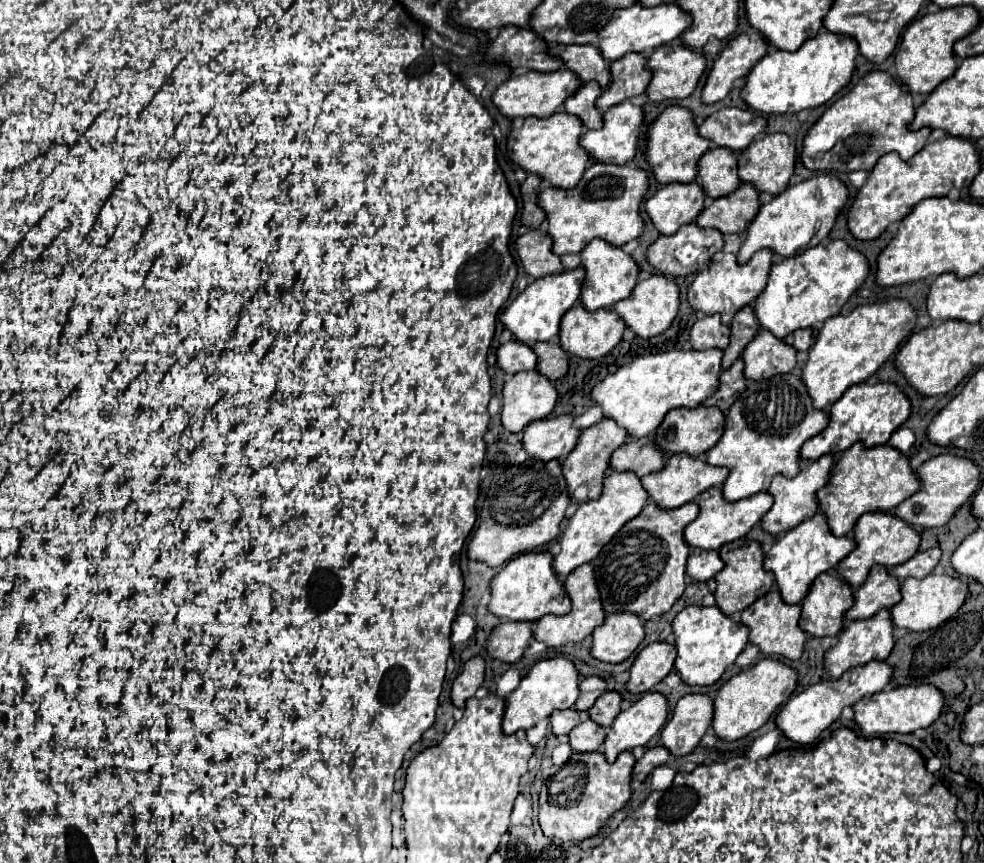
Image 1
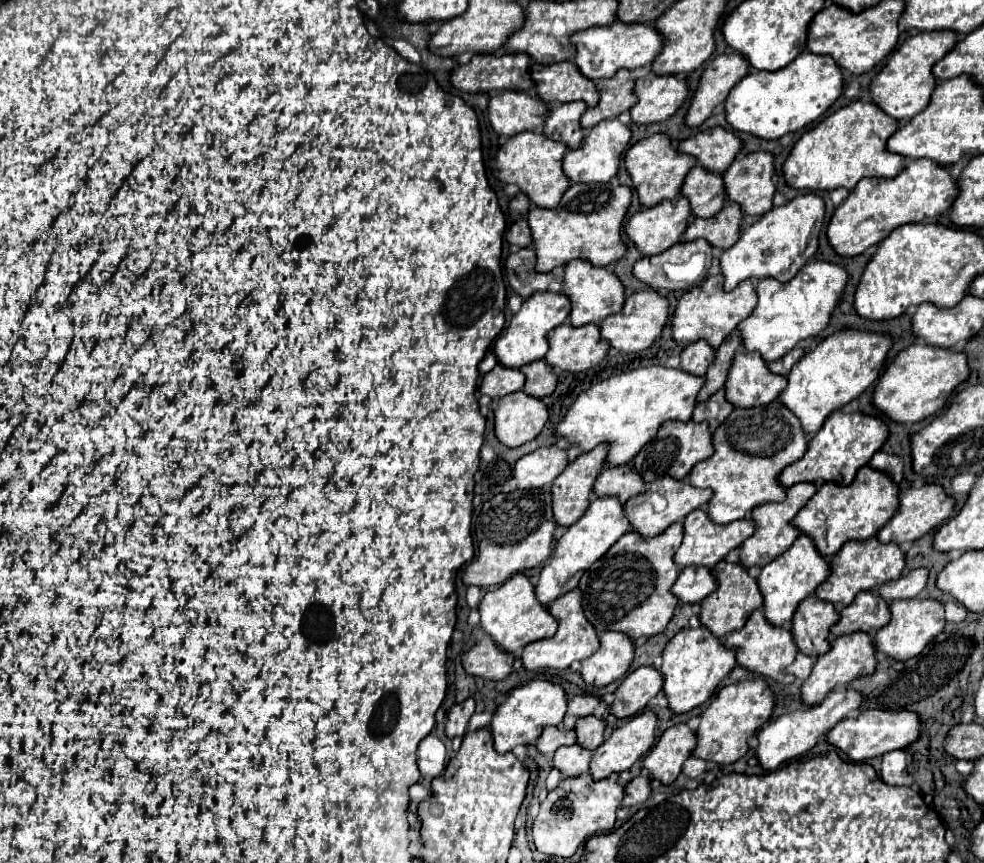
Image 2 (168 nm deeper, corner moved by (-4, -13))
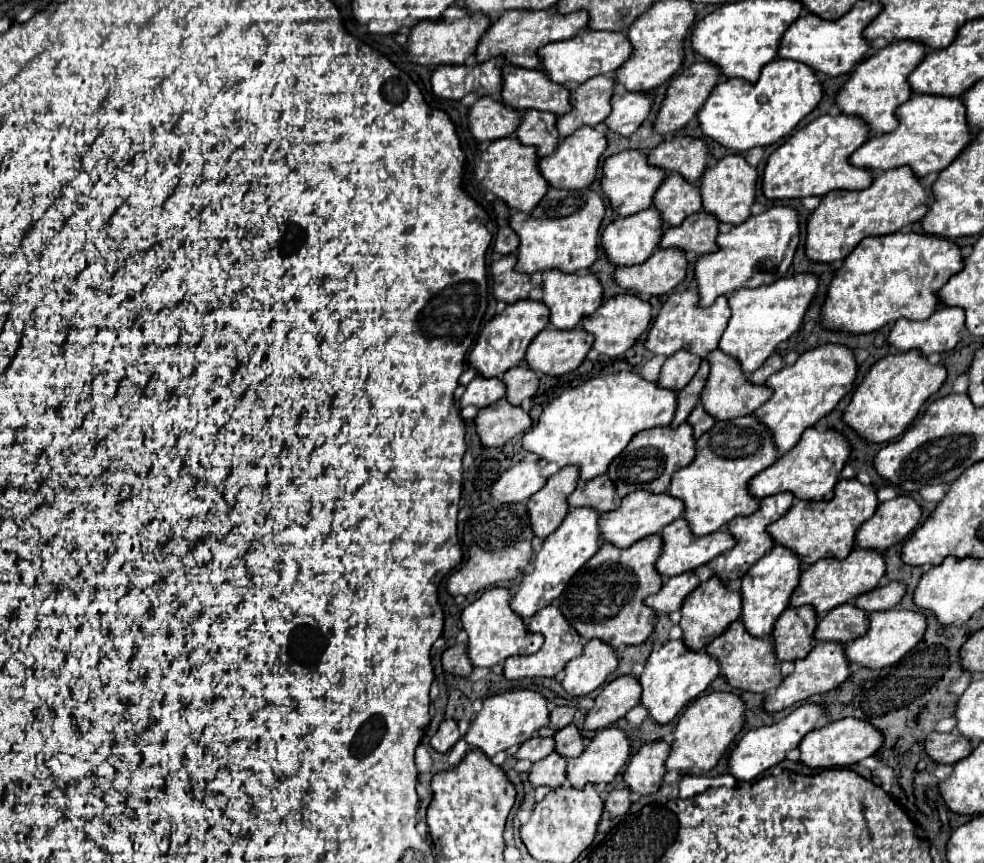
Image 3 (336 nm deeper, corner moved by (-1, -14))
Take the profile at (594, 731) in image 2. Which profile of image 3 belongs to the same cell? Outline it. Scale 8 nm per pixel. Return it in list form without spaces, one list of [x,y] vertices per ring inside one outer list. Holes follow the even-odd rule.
[[[568,724],[564,730],[558,730],[558,734],[554,734],[554,740],[556,740],[556,752],[560,752],[566,758],[576,758],[578,754],[582,754],[586,738],[574,724]]]

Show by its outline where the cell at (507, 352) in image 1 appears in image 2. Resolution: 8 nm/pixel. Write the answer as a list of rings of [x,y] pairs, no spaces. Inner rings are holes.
[[[495,365],[493,371],[489,371],[481,385],[479,385],[479,393],[487,395],[491,399],[499,399],[503,395],[521,391],[521,385],[525,383],[525,377],[521,377],[519,369],[505,369],[501,365]]]

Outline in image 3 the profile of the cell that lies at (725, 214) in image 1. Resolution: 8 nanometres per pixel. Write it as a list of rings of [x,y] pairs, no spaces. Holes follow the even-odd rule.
[[[704,210],[698,214],[688,216],[680,226],[668,228],[660,240],[660,248],[682,248],[686,252],[696,254],[708,254],[718,250],[716,238],[718,238],[718,226],[720,222],[716,218],[710,218]]]

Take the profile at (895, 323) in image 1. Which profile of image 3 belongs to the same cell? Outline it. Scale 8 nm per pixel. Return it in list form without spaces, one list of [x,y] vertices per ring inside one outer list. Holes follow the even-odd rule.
[[[824,344],[804,352],[796,364],[782,368],[766,380],[766,386],[774,390],[772,398],[760,406],[754,414],[774,434],[780,454],[790,452],[802,438],[804,430],[814,426],[822,416],[830,414],[836,404],[854,388],[858,374],[858,362],[854,352],[842,344]]]

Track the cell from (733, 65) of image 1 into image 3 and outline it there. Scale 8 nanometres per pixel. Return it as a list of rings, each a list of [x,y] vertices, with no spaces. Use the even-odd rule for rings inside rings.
[[[696,62],[690,68],[682,70],[680,76],[670,82],[670,88],[666,92],[666,98],[662,102],[658,118],[654,122],[654,130],[664,136],[680,132],[690,120],[694,120],[698,116],[698,106],[702,106],[702,102],[706,102],[706,94],[710,94],[710,90],[714,90],[714,82],[720,82],[720,80],[722,80],[722,74],[718,74],[718,70],[714,70],[714,66],[710,66],[710,62]]]

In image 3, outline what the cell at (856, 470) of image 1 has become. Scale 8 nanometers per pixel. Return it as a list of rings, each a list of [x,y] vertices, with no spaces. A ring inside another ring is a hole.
[[[858,478],[840,480],[834,488],[834,498],[824,502],[816,500],[794,500],[794,506],[774,524],[768,526],[770,536],[776,544],[782,544],[798,556],[804,564],[814,564],[820,558],[846,558],[856,540],[858,528],[876,514],[878,510],[878,498],[872,484],[862,484]]]

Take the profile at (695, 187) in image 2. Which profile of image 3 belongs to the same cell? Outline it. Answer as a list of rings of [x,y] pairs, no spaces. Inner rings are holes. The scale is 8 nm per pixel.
[[[668,174],[666,180],[662,182],[662,186],[658,188],[656,196],[654,196],[654,208],[660,210],[666,224],[678,226],[690,214],[696,214],[702,210],[702,198],[698,198],[698,186],[686,182],[680,174]]]

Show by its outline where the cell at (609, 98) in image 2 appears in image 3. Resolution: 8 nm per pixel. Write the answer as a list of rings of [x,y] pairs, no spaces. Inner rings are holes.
[[[594,76],[572,92],[572,112],[558,118],[560,136],[570,136],[582,126],[596,126],[610,116],[614,78]]]

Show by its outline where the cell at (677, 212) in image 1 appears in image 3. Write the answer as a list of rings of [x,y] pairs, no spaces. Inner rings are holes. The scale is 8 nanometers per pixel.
[[[652,206],[650,210],[642,210],[638,214],[632,216],[624,216],[624,218],[616,218],[612,224],[606,226],[606,230],[602,232],[602,246],[610,258],[612,264],[616,266],[634,266],[634,264],[642,264],[650,258],[650,254],[660,248],[660,240],[664,234],[664,220],[662,214]]]

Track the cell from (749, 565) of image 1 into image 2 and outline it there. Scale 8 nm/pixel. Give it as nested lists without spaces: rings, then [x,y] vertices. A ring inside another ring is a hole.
[[[721,561],[711,569],[713,577],[717,579],[717,589],[705,597],[699,605],[701,605],[701,613],[699,613],[699,621],[703,627],[707,627],[717,639],[725,637],[731,631],[741,629],[741,625],[745,625],[745,621],[749,619],[749,615],[759,609],[763,605],[763,597],[761,591],[757,587],[757,581],[751,579],[747,575],[747,571],[739,565],[739,563],[727,563]]]

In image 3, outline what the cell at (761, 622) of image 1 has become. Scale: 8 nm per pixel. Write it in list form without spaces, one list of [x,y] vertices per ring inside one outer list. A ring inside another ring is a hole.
[[[740,620],[732,622],[722,636],[712,640],[706,646],[706,652],[710,652],[720,662],[722,674],[726,676],[726,680],[732,688],[750,690],[750,692],[770,692],[782,684],[784,674],[778,668],[774,640],[770,636],[768,638],[752,636]]]

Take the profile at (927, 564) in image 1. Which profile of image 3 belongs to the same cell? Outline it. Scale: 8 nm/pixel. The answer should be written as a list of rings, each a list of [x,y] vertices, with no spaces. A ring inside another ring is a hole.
[[[888,582],[886,586],[880,586],[876,590],[870,590],[866,594],[860,594],[856,598],[856,606],[874,612],[874,610],[890,610],[896,604],[900,604],[902,596],[906,594],[906,584],[904,582]]]

